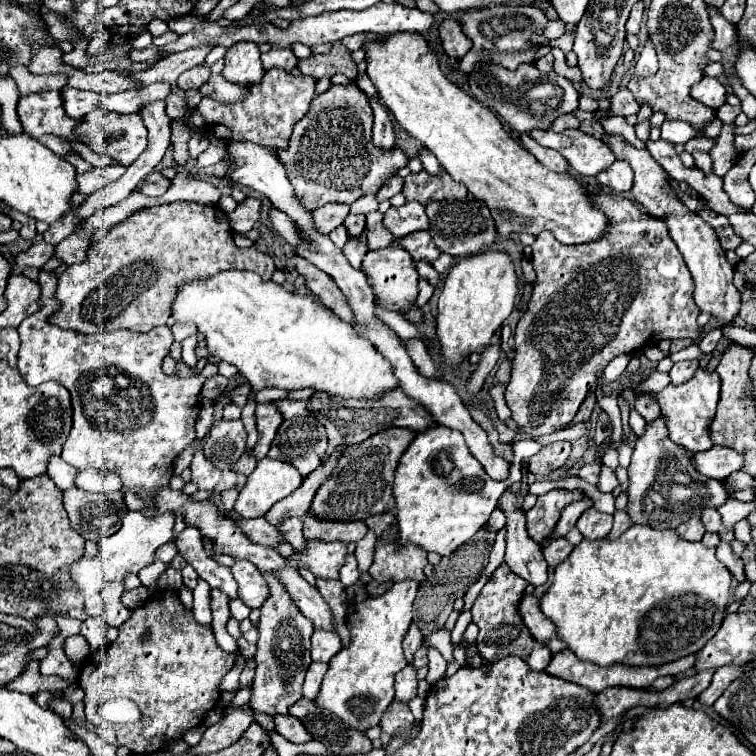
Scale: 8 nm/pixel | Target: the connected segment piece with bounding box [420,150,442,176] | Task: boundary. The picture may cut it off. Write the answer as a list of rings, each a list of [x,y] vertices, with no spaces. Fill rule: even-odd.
[[[422,150],[422,152],[420,152],[420,160],[422,160],[422,164],[424,164],[426,170],[434,172],[434,176],[440,176],[438,172],[442,172],[442,166],[440,166],[440,162],[436,160],[436,156],[432,156],[428,150]]]

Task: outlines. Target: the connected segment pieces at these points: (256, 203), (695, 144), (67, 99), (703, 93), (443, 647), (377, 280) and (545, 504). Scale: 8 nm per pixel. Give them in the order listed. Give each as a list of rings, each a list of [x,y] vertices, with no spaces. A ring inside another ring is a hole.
[[[246,198],[242,204],[238,204],[238,208],[234,212],[228,214],[232,230],[240,232],[240,234],[250,232],[254,228],[256,220],[260,218],[260,210],[262,210],[262,202],[258,198]]]
[[[710,138],[690,140],[690,142],[686,142],[686,144],[684,144],[684,148],[686,148],[686,152],[694,152],[694,150],[704,150],[704,152],[708,152],[708,150],[710,150],[710,146],[712,146],[712,142],[714,142],[714,140],[710,140]]]
[[[64,86],[60,90],[60,96],[62,96],[62,106],[66,114],[74,119],[84,118],[88,112],[100,106],[100,94],[92,90],[77,90]]]
[[[706,76],[698,84],[692,86],[690,96],[712,110],[718,110],[726,100],[726,86],[720,80]]]
[[[444,628],[425,637],[423,645],[435,647],[445,658],[447,663],[450,663],[452,660],[454,660],[450,632]]]
[[[392,240],[386,248],[372,250],[364,256],[362,272],[368,276],[368,284],[372,284],[376,292],[376,302],[386,310],[406,310],[414,304],[418,296],[418,272],[412,268],[412,256],[398,244],[398,240]]]
[[[552,490],[544,496],[538,496],[534,508],[530,508],[526,512],[526,518],[528,518],[528,534],[530,538],[534,538],[538,544],[542,544],[546,538],[550,538],[550,534],[554,532],[558,520],[560,520],[560,514],[562,510],[580,500],[584,496],[582,490],[574,490],[574,492],[568,492],[568,490]]]

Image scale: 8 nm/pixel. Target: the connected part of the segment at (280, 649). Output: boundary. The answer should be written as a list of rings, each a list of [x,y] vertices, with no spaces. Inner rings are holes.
[[[264,576],[270,586],[270,598],[264,602],[262,616],[258,622],[258,650],[256,650],[256,676],[252,684],[252,710],[264,712],[268,716],[288,714],[288,708],[296,704],[302,698],[302,684],[304,674],[310,660],[310,636],[314,632],[314,626],[308,618],[300,616],[296,612],[296,606],[288,596],[284,596],[284,588],[280,588],[280,582],[276,576]]]

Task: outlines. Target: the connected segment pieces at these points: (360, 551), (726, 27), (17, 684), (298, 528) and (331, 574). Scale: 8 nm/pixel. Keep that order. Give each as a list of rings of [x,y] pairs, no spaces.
[[[368,530],[368,534],[356,544],[356,560],[358,560],[358,568],[360,572],[366,572],[372,564],[372,548],[374,548],[374,542],[376,542],[376,536],[372,530]]]
[[[710,8],[710,18],[712,18],[712,26],[714,26],[714,40],[712,40],[712,48],[714,50],[724,50],[728,46],[740,46],[738,44],[738,32],[736,28],[724,20],[724,16],[720,14],[718,8]]]
[[[32,660],[26,670],[10,684],[6,684],[8,688],[14,688],[14,690],[20,690],[20,692],[26,692],[26,694],[36,694],[40,690],[66,690],[68,686],[72,686],[70,680],[66,678],[60,678],[60,676],[42,676],[40,670],[38,670],[38,662]]]
[[[300,518],[284,520],[284,524],[278,524],[278,528],[280,528],[280,532],[284,532],[286,542],[290,542],[296,552],[304,550],[304,546],[306,546],[304,542],[306,542],[306,540],[304,540],[304,536],[302,536],[302,520],[300,520]]]
[[[308,540],[308,550],[304,554],[294,554],[294,558],[288,558],[292,560],[292,564],[300,566],[304,564],[314,576],[320,576],[320,578],[330,578],[330,580],[338,580],[340,578],[340,568],[344,566],[346,562],[346,544],[320,544],[320,540]]]

